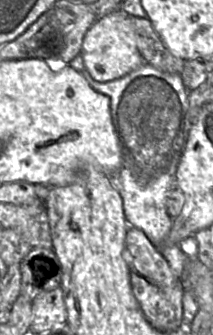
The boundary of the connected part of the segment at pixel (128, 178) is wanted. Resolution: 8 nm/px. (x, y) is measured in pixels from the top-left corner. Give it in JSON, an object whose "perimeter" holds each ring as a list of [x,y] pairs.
{"perimeter":[[[143,63],[124,77],[109,82],[94,80],[86,68],[81,75],[94,90],[110,98],[112,121],[122,154],[122,166],[110,176],[110,179],[122,198],[126,220],[130,226],[145,233],[168,261],[173,273],[183,281],[189,256],[184,253],[179,244],[167,242],[173,218],[167,212],[166,199],[170,190],[176,187],[177,169],[191,128],[191,123],[188,121],[190,91],[185,87],[181,75],[160,71],[148,63]]]}

